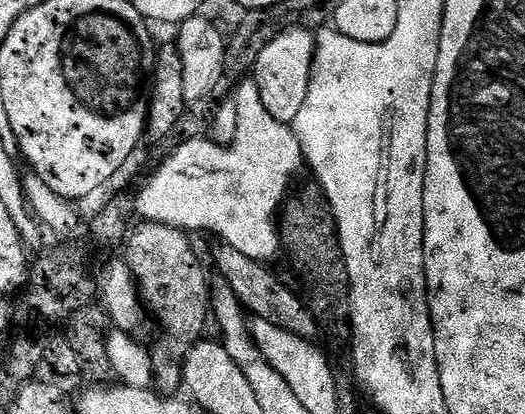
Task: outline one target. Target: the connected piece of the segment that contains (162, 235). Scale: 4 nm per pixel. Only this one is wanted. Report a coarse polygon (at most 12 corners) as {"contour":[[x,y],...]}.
{"contour":[[156,221],[126,242],[139,296],[167,328],[154,384],[175,395],[204,336],[213,281],[184,230]]}

